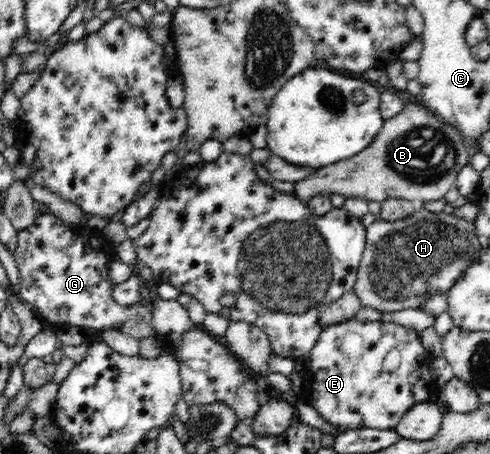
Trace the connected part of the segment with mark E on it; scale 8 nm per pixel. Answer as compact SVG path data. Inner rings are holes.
M355 318L323 328L309 358L309 373L303 379L311 404L325 419L340 429L394 429L413 405L432 399L436 388L431 375L431 355L426 354L415 329L397 323L360 323Z

